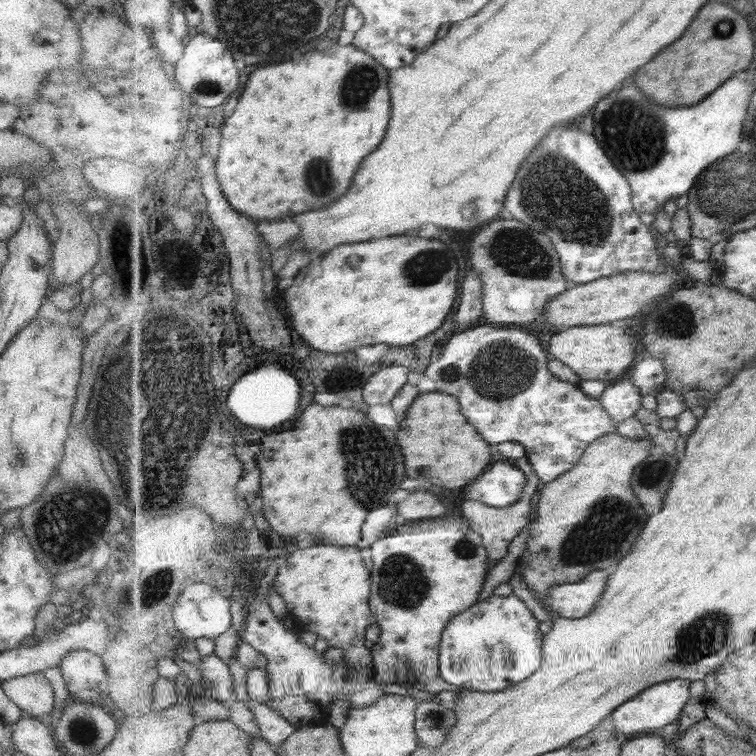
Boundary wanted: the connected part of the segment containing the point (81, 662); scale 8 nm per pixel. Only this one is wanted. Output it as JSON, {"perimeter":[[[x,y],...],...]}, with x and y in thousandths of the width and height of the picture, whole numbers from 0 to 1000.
{"perimeter":[[[110,858],[95,860],[83,866],[77,882],[95,925],[143,933],[140,884],[132,866]]]}

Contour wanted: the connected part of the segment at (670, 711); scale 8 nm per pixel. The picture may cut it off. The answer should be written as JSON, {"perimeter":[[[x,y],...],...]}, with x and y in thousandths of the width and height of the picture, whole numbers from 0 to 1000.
{"perimeter":[[[890,898],[865,905],[861,910],[851,913],[832,929],[813,938],[810,946],[812,966],[821,968],[829,976],[872,970],[874,960],[882,960],[882,958],[888,958],[893,952],[899,952],[901,939],[911,929],[913,921],[913,899]]]}

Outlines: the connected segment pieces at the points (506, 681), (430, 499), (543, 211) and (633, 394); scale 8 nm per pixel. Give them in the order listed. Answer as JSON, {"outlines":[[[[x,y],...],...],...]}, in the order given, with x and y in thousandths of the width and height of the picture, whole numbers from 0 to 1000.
{"outlines":[[[[649,788],[640,795],[632,796],[628,802],[620,804],[615,810],[606,812],[597,823],[589,835],[585,836],[585,848],[582,852],[582,890],[585,892],[586,899],[594,905],[601,905],[602,907],[612,910],[618,914],[634,914],[634,915],[660,915],[668,913],[669,910],[679,909],[685,903],[690,903],[697,899],[702,893],[718,881],[720,870],[720,837],[713,833],[713,820],[705,815],[705,810],[697,804],[697,799],[684,791],[684,788]]],[[[549,651],[541,661],[533,661],[528,667],[528,677],[540,689],[587,685],[591,669],[567,651]]],[[[751,165],[729,175],[729,180],[708,196],[708,206],[692,217],[692,228],[687,228],[687,238],[681,238],[668,275],[679,288],[729,313],[743,344],[743,358],[758,377],[825,360],[868,361],[880,357],[880,345],[869,336],[865,303],[848,294],[845,279],[840,275],[833,239],[812,212],[803,206],[790,181],[763,167]]],[[[831,496],[804,511],[792,528],[803,541],[807,552],[812,553],[816,563],[820,558],[829,556],[829,553],[840,552],[841,545],[851,540],[851,524],[848,524],[848,516],[845,516],[845,511],[840,511],[840,505],[837,505]]]]}

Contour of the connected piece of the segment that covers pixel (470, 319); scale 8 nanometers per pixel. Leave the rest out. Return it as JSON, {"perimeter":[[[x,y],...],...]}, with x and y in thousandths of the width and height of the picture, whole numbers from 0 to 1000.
{"perimeter":[[[626,354],[614,368],[608,399],[601,421],[602,434],[623,435],[640,425],[640,373],[636,361]]]}

